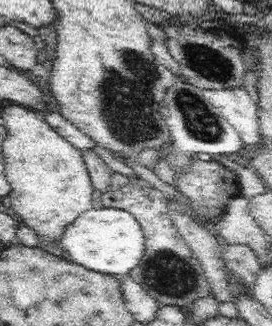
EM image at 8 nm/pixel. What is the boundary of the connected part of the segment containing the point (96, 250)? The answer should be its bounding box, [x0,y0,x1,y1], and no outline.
[64,207,146,278]

